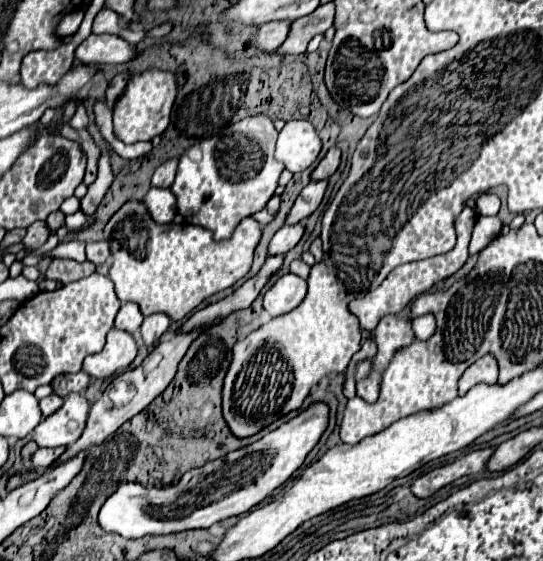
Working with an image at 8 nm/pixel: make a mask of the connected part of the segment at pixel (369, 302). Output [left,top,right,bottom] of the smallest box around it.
[349,208,475,330]

